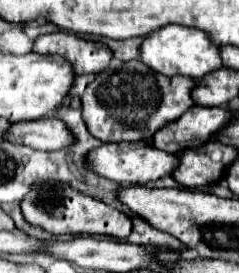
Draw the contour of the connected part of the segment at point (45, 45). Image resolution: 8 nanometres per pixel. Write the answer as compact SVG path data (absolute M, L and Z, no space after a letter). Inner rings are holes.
M53 32L39 36L35 40L33 52L65 56L73 64L77 74L103 72L113 58L113 52L103 42L83 40L71 32Z

